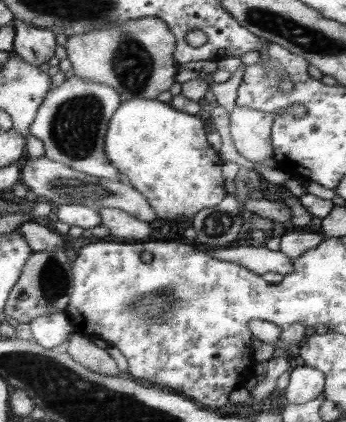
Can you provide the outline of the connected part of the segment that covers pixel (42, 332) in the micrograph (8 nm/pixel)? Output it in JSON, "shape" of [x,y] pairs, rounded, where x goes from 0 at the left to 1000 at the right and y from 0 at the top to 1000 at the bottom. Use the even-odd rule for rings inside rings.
{"shape":[[[191,735],[101,754],[84,773],[95,791],[92,803],[139,827],[188,813],[217,787]]]}

